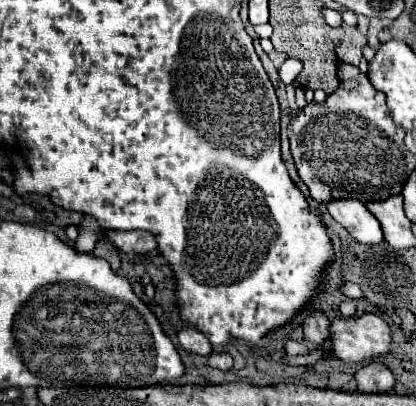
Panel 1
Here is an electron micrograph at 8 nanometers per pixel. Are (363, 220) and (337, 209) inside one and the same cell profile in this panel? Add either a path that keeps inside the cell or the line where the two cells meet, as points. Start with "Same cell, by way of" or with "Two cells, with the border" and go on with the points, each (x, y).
Same cell, by way of (353, 209)

